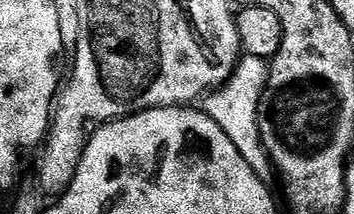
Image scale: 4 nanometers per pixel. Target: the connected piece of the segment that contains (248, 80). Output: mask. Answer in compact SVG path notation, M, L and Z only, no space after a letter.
M240 56L239 64L231 78L227 80L226 85L206 94L201 108L203 112L208 113L216 123L233 139L233 147L241 151L241 159L253 167L253 171L263 181L270 182L273 177L273 162L270 153L263 146L263 126L259 124L259 115L263 99L263 92L267 90L267 74L269 65L264 58Z

